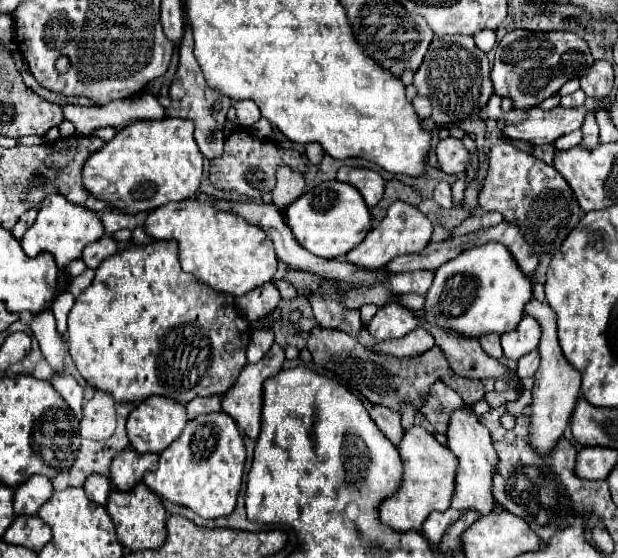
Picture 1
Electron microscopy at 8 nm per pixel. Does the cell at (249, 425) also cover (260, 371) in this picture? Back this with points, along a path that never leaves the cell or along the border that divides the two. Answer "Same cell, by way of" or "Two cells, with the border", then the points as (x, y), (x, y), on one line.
Same cell, by way of (247, 397)

